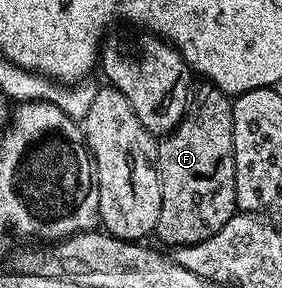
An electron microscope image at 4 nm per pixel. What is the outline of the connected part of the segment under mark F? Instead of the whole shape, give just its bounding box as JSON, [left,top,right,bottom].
[155,84,238,248]

